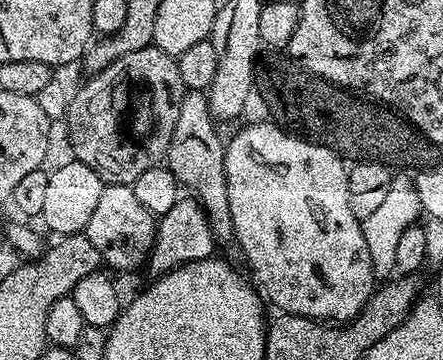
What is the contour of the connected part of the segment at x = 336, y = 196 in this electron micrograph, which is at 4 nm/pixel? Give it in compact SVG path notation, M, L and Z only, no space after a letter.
M273 121L266 123L250 123L243 131L235 133L225 144L226 156L224 157L224 173L228 185L228 205L232 213L232 225L234 226L234 239L242 246L250 267L254 270L253 278L260 288L261 294L267 300L270 299L278 306L279 312L287 315L303 315L309 319L329 321L334 325L349 323L362 311L363 305L370 299L376 290L376 276L372 269L372 259L368 257L368 245L364 242L362 224L355 215L350 204L350 177L347 164L341 155L322 147L318 143L312 143L309 139L303 139L281 127Z

